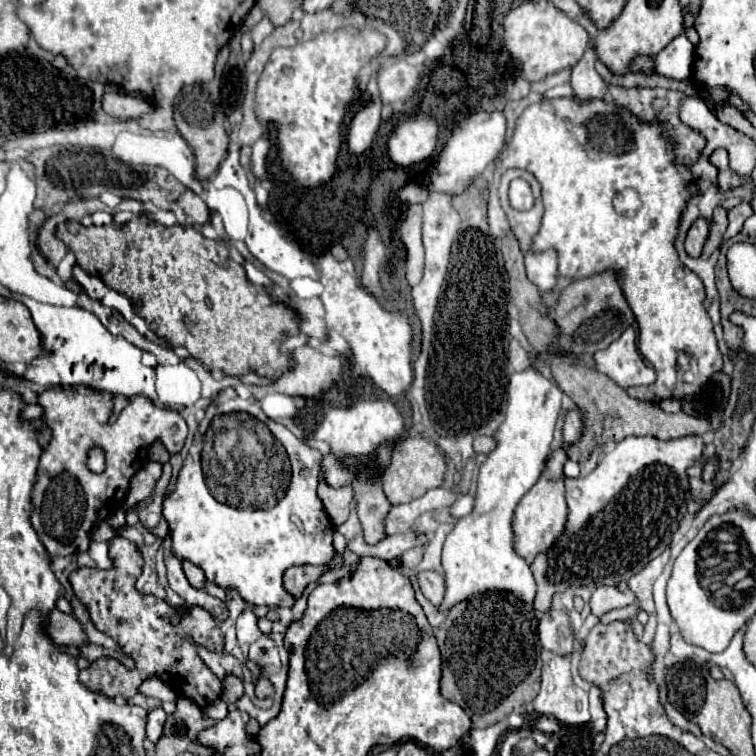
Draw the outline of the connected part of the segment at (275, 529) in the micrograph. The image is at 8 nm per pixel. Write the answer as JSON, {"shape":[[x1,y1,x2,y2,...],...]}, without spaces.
{"shape":[[226,388,208,406,206,416,212,416,212,420,204,420,208,424,204,442,202,432,198,432,176,488,166,496,164,518,170,526,172,554,178,560,190,560,200,566,208,582,238,590,250,604,292,608,294,596,284,588,284,572,290,566,328,564,334,556,334,526,316,494,322,454,298,440,286,426,272,420,268,426,258,400,254,402,252,398,242,402,242,410,234,410,236,426,230,428,230,434,224,432,224,420,230,412,222,410,234,400,234,390]]}

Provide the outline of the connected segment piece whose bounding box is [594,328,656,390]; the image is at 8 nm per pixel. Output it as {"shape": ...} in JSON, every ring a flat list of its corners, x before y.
{"shape":[[630,328,618,342,612,342,606,350,598,350,594,354,598,370,610,376,620,388,652,384,656,380,656,372,648,368,644,358,636,348,636,332]]}

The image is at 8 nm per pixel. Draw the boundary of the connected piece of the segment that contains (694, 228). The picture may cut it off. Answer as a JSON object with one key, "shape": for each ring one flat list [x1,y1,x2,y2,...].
{"shape":[[696,220,690,226,688,236,686,236,686,252,690,256,700,256,706,238,708,238,708,222,706,220]]}

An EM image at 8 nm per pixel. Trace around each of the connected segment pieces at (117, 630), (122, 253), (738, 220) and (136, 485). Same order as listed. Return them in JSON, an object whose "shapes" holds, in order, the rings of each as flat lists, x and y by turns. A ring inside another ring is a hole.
{"shapes":[[[116,536,110,546,110,558,114,560,114,568,110,570,78,568,70,574,72,590,78,600,90,608,90,620,94,626,108,634,124,650,124,654,134,658,136,670,142,674,142,678,156,676,168,686,172,686,174,680,174,692,194,700,198,706,218,700,222,694,222,680,210,672,196,652,196,644,202,644,214,652,224,650,224,634,222,630,216,634,214,618,210,618,206,610,190,608,188,612,184,610,180,620,172,624,172,606,168,602,154,596,142,596,134,588,134,582,142,574,144,564,136,544],[184,636,188,636,188,640]],[[136,216,122,226,86,228,78,222,62,222,56,228,56,236,76,254,78,266,84,272,98,276,108,288,126,294,132,300,134,312,146,320,158,338,164,338,170,346,184,346,190,356,200,360,208,370,222,370,230,376,254,372,268,380,276,380,292,366,292,360,280,352,280,344,290,328,298,328,294,310,272,300,264,288,252,284,244,268,230,260,228,248,202,238,198,230,182,226,164,228,154,222,146,224,144,216]],[[738,204,738,206,734,206,730,212,728,212,728,230,726,230,726,234,724,234,724,240,730,240,732,236,736,236,738,232,740,232,740,228,742,228,742,224,744,224,744,220,748,218,752,214,752,208,750,208,750,204]],[[150,462,140,472,136,472,132,482,130,482,128,496,126,496,126,508,132,508,138,502,152,496,160,474,162,474,162,464,158,464,158,462]]]}

